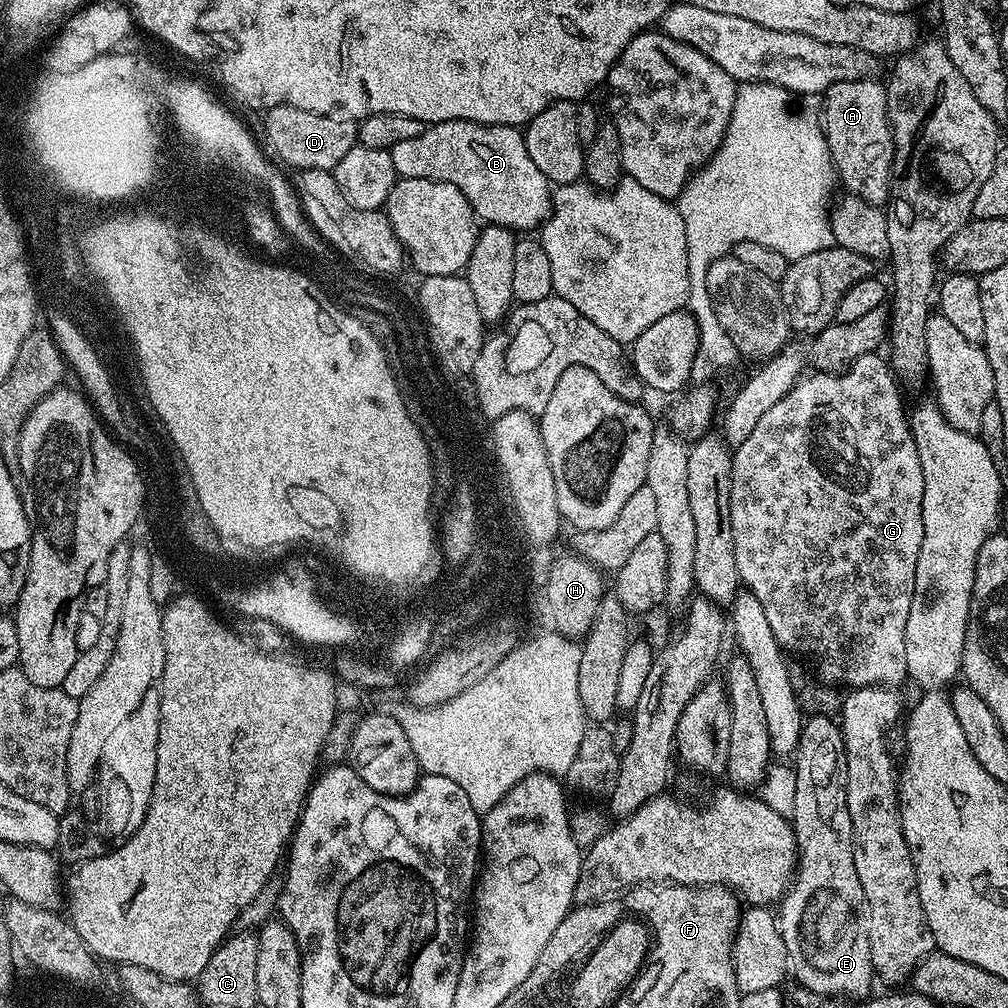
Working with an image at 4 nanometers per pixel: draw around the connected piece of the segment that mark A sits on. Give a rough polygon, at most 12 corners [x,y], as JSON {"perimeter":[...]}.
{"perimeter":[[879,79],[823,93],[835,175],[883,205],[892,185],[888,93]]}

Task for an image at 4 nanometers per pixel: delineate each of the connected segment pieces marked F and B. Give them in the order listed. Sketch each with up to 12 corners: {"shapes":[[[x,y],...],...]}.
{"shapes":[[[649,882],[629,913],[680,956],[732,948],[742,915],[727,886]],[[443,120],[390,151],[488,224],[536,230],[550,181],[510,124]]]}

